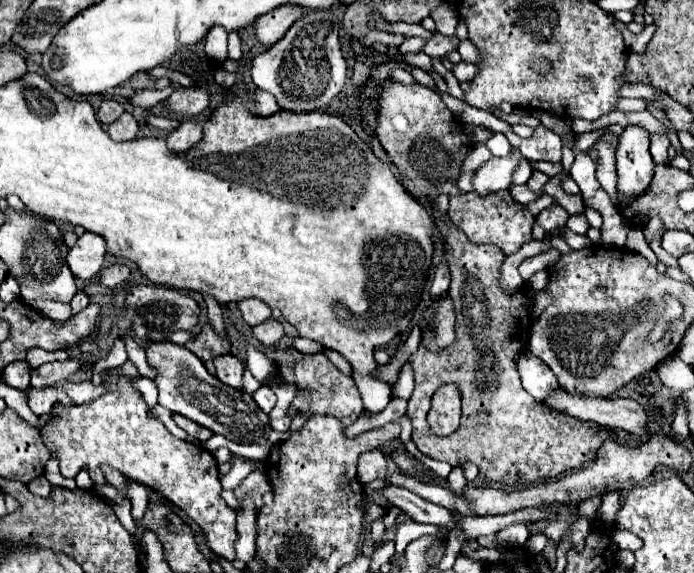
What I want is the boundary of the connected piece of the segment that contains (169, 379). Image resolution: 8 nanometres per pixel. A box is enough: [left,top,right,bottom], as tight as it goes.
[146,342,270,444]

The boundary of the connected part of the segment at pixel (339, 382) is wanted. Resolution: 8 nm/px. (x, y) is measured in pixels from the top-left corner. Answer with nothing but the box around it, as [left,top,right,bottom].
[288,354,364,426]

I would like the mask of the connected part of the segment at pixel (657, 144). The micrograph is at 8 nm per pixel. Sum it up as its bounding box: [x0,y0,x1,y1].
[650,130,670,164]

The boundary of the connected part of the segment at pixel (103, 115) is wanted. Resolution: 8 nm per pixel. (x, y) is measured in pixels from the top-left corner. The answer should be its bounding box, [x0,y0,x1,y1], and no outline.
[98,100,124,124]

